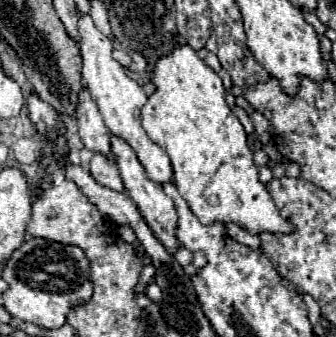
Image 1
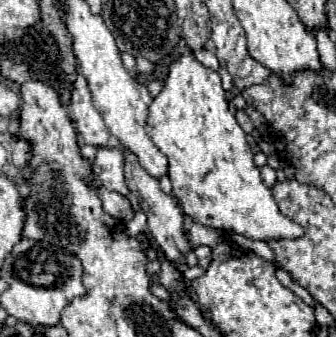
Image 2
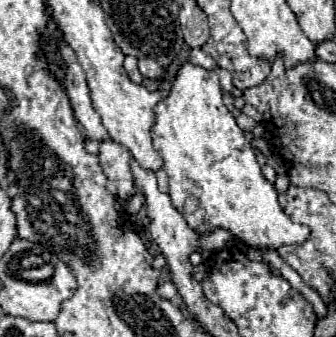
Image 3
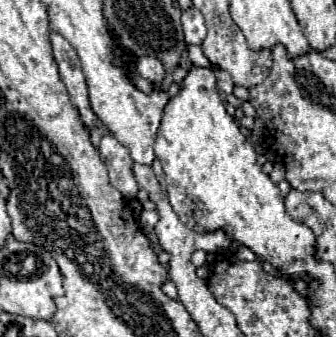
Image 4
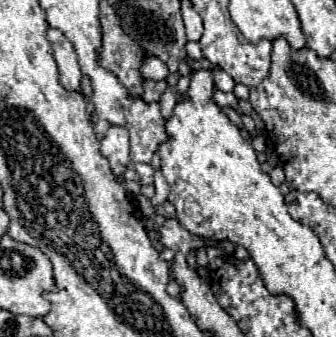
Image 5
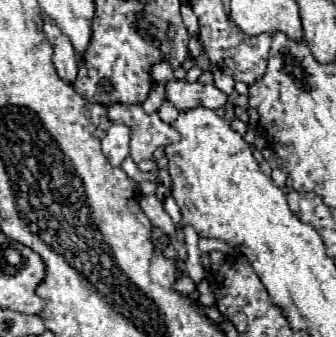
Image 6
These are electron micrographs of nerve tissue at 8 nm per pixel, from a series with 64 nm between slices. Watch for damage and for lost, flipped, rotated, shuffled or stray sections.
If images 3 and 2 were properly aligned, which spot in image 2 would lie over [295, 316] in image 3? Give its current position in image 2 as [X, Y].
[295, 316]

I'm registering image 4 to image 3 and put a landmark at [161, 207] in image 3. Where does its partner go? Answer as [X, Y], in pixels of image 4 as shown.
[161, 207]

